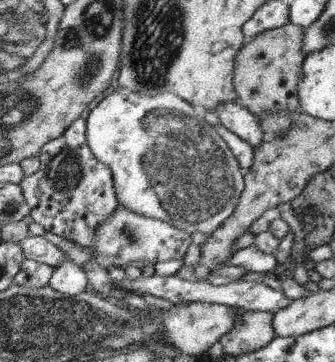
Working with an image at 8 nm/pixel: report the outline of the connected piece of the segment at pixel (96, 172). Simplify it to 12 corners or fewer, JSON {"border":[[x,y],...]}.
{"border":[[75,120],[19,184],[34,222],[81,247],[117,210]]}

